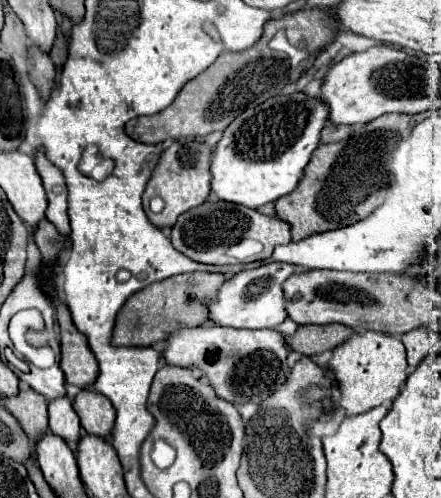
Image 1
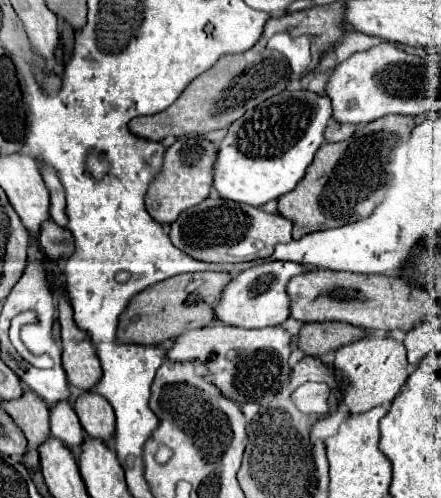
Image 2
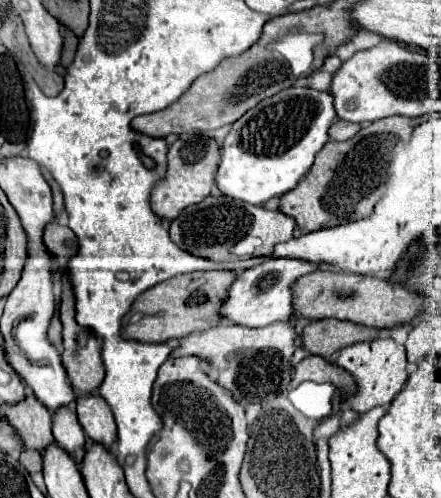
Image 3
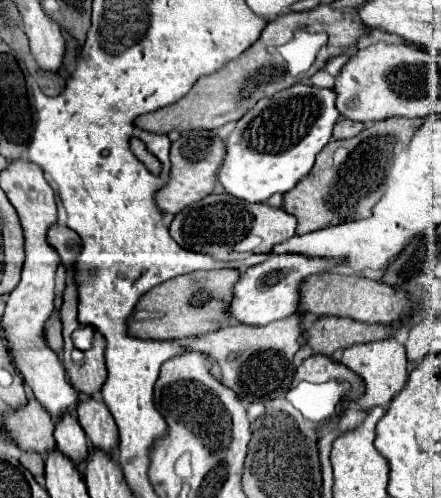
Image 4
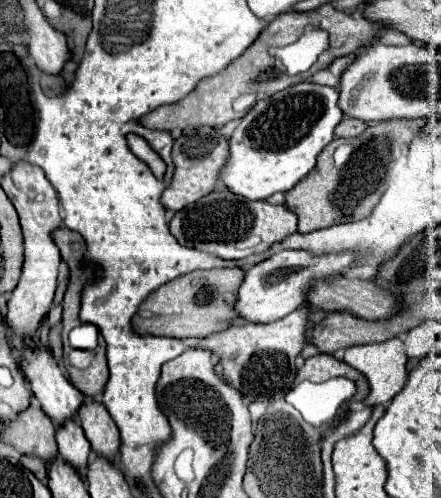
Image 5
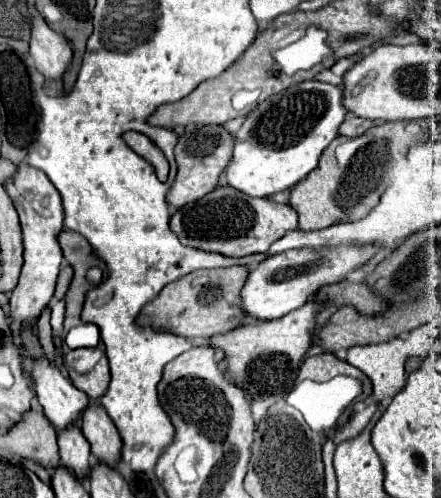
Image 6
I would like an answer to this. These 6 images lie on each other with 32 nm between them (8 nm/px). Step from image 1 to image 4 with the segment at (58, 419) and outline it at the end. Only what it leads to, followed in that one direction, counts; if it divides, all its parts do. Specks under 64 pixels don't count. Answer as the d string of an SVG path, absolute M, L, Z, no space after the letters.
M64 416L64 420L56 422L54 438L56 438L60 454L64 454L76 466L82 466L86 462L90 446L76 416Z

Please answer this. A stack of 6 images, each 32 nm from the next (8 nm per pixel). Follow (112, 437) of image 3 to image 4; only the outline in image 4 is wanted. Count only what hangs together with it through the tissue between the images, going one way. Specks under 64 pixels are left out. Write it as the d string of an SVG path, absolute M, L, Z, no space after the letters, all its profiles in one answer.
M82 398L78 404L78 422L92 442L94 450L112 454L118 446L118 428L100 398Z

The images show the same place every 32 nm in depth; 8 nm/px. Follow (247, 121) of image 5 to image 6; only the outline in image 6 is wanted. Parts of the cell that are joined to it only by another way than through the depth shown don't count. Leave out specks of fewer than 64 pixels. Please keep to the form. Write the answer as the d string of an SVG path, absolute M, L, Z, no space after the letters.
M308 80L260 102L256 110L250 112L244 126L234 134L236 138L234 156L226 168L228 184L248 196L272 196L274 192L282 192L296 186L302 178L306 178L318 166L318 160L322 152L328 148L328 144L340 136L338 130L348 114L342 100L344 96L340 86L320 82L320 80Z

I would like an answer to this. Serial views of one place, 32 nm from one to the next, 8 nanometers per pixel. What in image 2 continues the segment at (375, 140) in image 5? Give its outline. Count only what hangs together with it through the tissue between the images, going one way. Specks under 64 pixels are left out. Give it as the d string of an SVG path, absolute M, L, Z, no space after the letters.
M384 116L358 126L348 142L322 144L320 152L314 156L314 164L308 168L300 184L278 198L278 212L294 222L294 240L316 230L344 226L370 216L376 204L384 198L386 162L398 142L410 138L412 128L414 122L408 116Z

